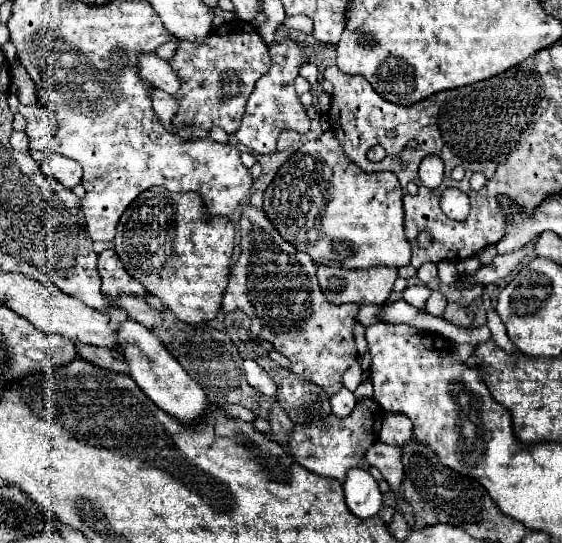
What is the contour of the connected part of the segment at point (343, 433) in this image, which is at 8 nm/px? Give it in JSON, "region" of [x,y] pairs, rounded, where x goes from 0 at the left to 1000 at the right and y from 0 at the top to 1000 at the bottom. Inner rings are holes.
{"region":[[[646,735],[635,742],[628,761],[614,772],[600,772],[596,764],[584,764],[568,779],[528,783],[521,790],[521,805],[514,816],[518,838],[543,864],[571,878],[589,878],[610,890],[621,864],[649,856],[649,831],[657,827],[657,820],[674,812],[674,790],[678,790],[681,768],[685,768],[685,757],[671,746],[671,738]]]}

